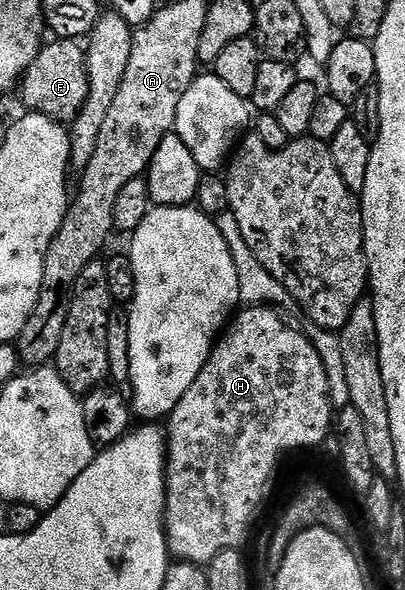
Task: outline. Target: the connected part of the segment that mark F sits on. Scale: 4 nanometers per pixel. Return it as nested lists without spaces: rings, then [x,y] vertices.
[[[53,39],[38,53],[29,70],[19,82],[21,101],[29,111],[47,115],[52,121],[72,123],[77,112],[87,103],[89,75],[85,49],[73,39]]]

